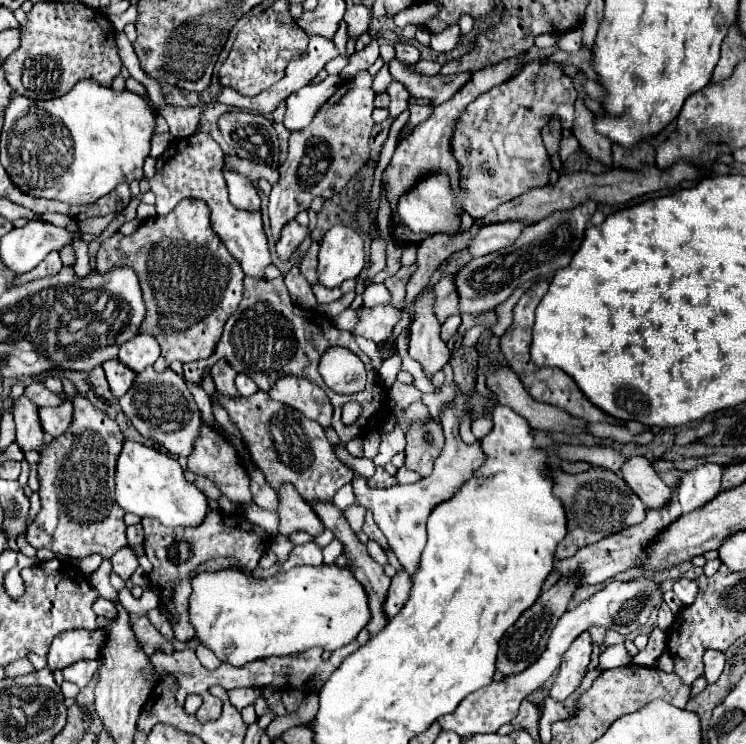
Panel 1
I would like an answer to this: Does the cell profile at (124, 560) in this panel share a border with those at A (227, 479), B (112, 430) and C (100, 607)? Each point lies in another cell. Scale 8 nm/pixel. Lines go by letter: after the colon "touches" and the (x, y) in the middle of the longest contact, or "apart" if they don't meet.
A: apart
B: touches (118, 550)
C: apart

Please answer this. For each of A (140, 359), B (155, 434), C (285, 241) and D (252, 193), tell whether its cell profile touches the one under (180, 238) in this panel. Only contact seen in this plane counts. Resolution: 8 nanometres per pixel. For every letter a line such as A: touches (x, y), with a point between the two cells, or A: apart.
A: touches (157, 342)
B: touches (158, 370)
C: apart
D: apart

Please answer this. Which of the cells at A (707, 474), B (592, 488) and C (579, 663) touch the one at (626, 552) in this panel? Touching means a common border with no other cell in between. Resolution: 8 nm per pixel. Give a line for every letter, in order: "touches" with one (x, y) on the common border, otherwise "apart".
A: touches (678, 502)
B: touches (603, 538)
C: apart

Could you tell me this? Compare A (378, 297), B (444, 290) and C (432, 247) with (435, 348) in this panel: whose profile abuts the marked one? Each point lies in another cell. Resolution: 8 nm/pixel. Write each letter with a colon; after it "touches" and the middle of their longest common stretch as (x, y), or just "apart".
A: apart
B: touches (433, 305)
C: touches (419, 295)

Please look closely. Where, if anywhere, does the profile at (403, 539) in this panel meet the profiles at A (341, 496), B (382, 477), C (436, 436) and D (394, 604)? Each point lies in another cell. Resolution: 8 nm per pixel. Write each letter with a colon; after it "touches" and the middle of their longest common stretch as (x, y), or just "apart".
A: touches (353, 492)
B: touches (378, 487)
C: touches (439, 451)
D: touches (407, 572)

